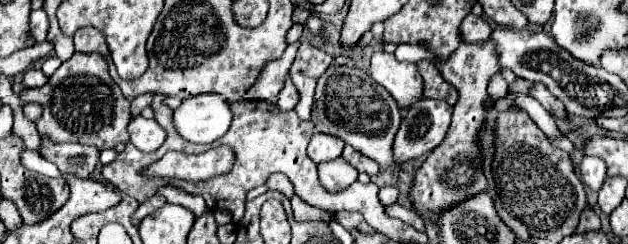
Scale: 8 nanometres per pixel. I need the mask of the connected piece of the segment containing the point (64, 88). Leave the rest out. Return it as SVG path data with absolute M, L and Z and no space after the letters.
M74 53L56 69L44 87L24 89L18 97L22 106L40 103L44 107L44 115L38 119L36 129L52 143L82 143L104 151L130 141L126 131L130 121L130 101L124 99L116 83L112 83L104 59L96 53Z

